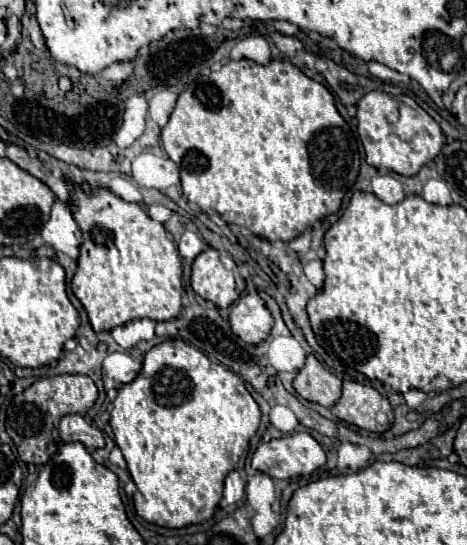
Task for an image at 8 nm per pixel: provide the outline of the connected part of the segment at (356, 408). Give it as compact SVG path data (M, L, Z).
M345 381L339 401L331 407L331 413L337 419L357 425L365 431L377 431L379 411L387 415L389 423L393 423L393 409L389 401L381 397L373 387L361 385L357 381Z

